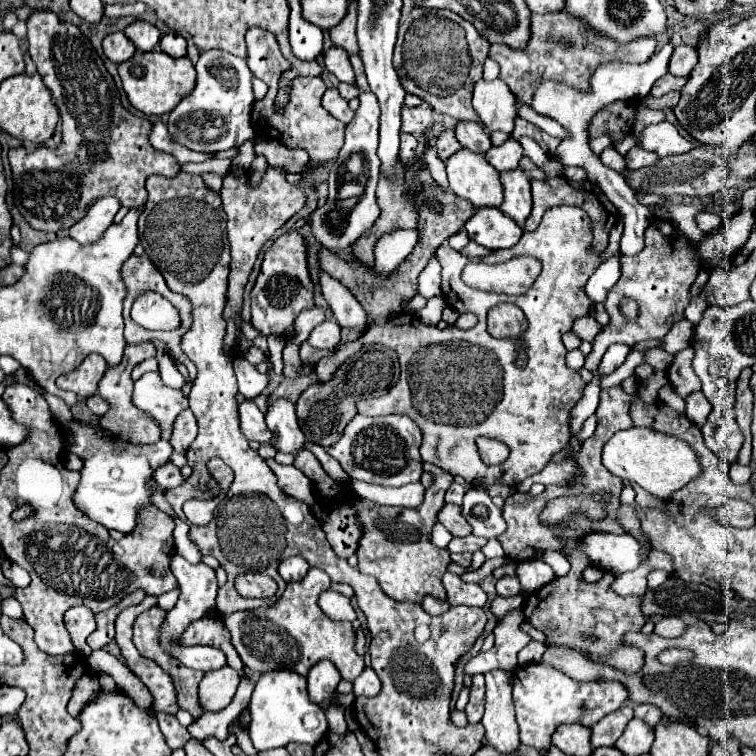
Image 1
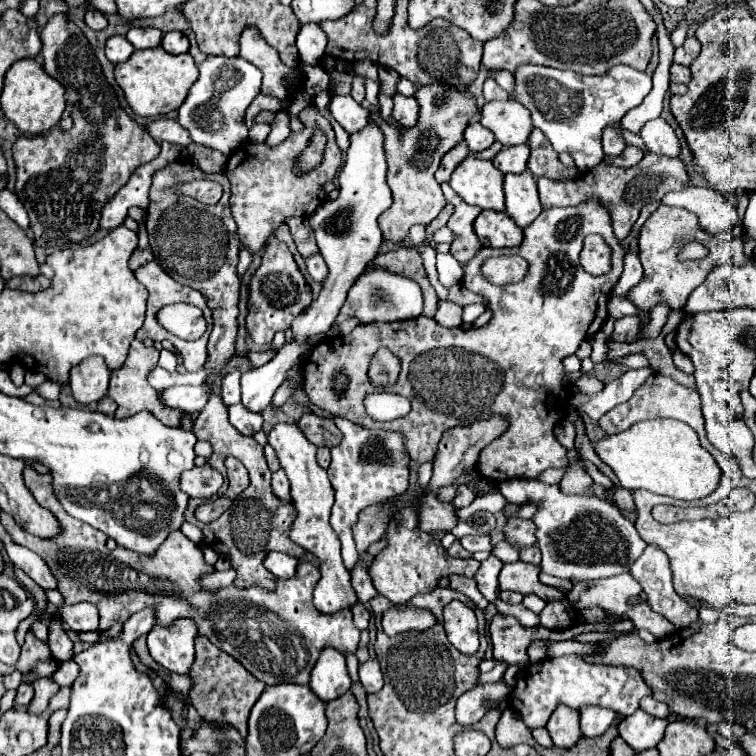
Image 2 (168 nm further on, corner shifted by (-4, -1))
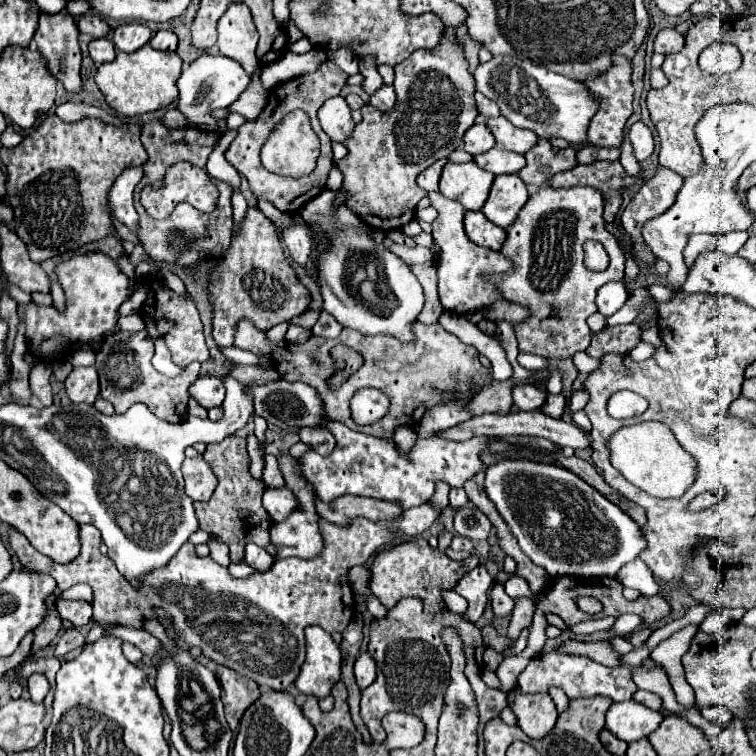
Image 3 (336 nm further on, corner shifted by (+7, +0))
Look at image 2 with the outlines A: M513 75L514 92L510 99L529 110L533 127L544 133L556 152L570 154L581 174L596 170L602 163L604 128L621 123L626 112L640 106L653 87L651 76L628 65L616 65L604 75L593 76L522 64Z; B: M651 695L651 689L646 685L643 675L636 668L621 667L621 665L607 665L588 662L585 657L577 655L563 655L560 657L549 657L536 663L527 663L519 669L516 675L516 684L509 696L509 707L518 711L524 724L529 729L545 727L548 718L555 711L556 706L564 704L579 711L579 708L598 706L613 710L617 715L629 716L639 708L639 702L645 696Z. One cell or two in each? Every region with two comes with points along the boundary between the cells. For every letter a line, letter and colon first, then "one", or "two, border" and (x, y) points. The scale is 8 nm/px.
A: one
B: one

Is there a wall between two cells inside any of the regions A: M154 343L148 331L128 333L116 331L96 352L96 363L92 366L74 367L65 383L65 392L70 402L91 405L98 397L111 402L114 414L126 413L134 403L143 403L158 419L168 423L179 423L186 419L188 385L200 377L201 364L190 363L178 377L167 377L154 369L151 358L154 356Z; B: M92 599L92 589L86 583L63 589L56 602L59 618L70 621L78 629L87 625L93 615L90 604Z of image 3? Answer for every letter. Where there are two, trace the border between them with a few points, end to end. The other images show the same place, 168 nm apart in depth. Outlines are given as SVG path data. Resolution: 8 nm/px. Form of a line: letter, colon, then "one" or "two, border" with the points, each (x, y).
A: two, border (94, 366), (97, 372), (100, 396)
B: two, border (60, 598), (84, 599), (89, 602)

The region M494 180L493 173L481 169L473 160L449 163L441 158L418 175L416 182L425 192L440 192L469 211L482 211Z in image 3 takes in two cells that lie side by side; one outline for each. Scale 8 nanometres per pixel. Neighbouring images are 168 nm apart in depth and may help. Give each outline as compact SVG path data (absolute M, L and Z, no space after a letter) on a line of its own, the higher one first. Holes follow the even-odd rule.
M447 158L438 159L436 163L433 163L425 172L418 175L416 182L419 187L422 187L425 192L440 192L440 175L445 164L448 163Z
M472 160L468 163L447 163L444 165L440 175L440 193L447 199L453 199L468 209L469 211L482 211L495 180L495 175L490 171L485 171L478 167Z

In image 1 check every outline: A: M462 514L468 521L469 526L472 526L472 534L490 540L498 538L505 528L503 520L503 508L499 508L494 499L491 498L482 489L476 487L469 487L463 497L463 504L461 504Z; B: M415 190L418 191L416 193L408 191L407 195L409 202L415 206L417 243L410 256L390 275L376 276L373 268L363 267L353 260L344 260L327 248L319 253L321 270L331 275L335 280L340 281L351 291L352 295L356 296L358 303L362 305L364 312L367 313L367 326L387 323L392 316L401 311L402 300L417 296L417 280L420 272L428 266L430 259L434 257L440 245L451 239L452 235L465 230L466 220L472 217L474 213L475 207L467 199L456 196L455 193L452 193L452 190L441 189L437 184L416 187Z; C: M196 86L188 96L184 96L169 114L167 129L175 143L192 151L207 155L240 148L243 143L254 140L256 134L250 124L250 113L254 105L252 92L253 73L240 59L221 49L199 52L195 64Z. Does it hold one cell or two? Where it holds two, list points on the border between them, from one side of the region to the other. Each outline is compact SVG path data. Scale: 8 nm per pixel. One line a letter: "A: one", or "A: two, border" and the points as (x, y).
A: one
B: one
C: one

